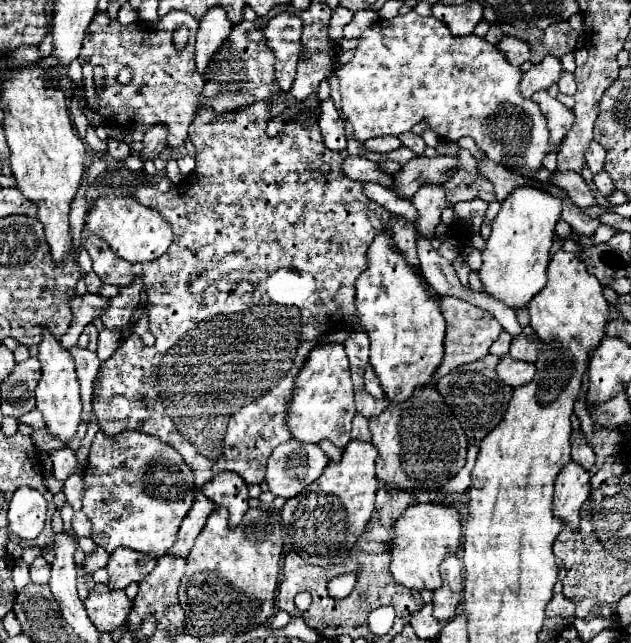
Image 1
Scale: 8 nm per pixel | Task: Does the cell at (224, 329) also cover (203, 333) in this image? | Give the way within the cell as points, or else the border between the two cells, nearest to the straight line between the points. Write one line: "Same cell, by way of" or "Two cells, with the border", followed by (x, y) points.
Same cell, by way of (214, 332)

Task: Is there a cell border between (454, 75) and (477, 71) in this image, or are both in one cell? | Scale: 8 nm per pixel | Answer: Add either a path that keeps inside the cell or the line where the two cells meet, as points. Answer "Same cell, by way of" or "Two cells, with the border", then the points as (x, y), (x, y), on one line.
Same cell, by way of (468, 79)

